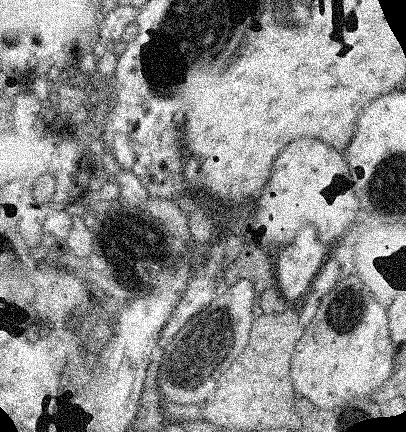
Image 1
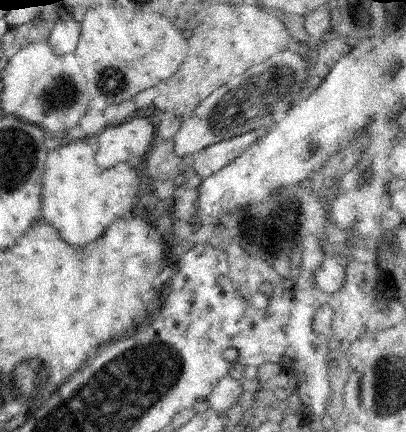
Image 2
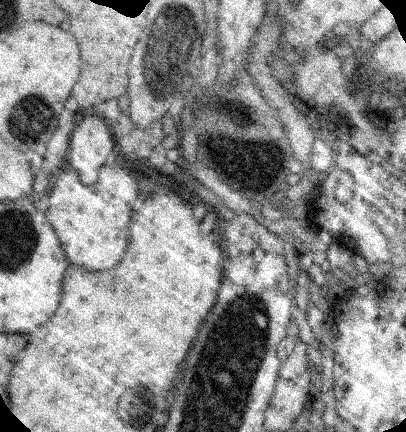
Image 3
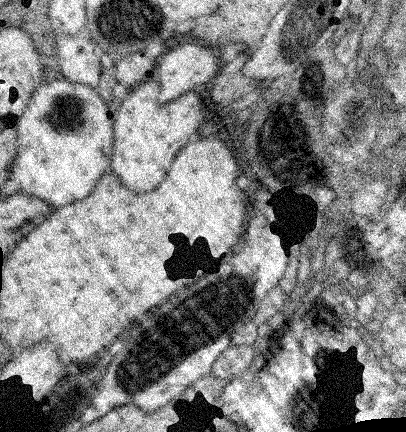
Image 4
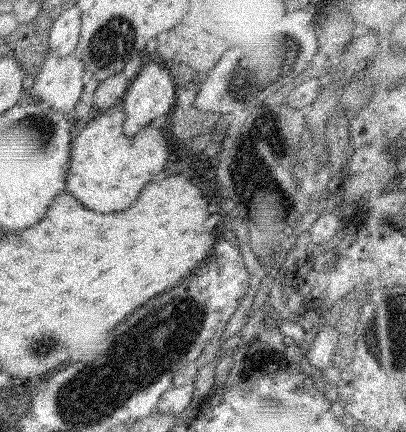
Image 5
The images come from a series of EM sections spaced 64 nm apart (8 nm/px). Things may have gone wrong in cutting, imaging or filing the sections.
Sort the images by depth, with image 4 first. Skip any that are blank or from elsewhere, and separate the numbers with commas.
4, 5, 3, 1, 2

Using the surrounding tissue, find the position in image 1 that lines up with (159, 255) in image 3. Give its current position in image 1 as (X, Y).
(238, 147)

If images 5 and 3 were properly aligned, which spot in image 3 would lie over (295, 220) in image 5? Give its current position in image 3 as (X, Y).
(289, 165)

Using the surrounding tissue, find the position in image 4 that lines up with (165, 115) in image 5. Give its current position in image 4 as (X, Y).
(200, 86)

